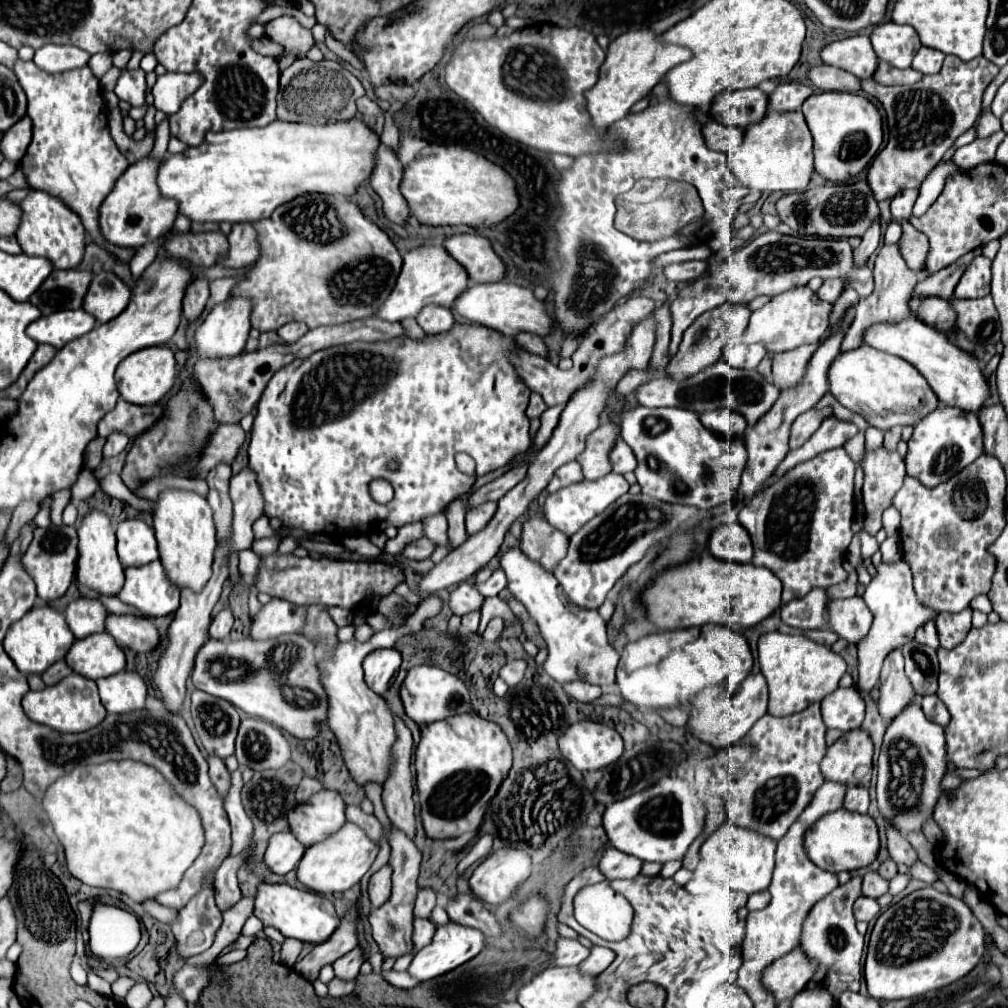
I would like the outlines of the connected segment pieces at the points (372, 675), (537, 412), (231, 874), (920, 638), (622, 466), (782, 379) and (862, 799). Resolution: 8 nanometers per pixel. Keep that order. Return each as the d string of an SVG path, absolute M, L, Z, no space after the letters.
M381 648L373 650L365 660L363 660L363 670L365 670L365 682L367 686L383 696L391 684L391 678L399 672L401 666L401 654L395 648Z
M531 394L531 400L529 400L529 408L527 408L527 416L529 416L529 420L533 420L533 418L539 418L543 412L547 410L547 404L543 402L543 398L539 396L539 394Z
M243 852L235 858L229 856L221 868L217 870L217 878L215 878L215 902L221 910L229 910L231 906L235 906L241 898L241 888L239 888L239 880L237 880L237 872L243 864L247 856L243 856Z
M929 620L923 626L919 626L919 630L915 632L915 640L919 644L927 644L931 648L939 648L939 640L937 640L937 630L935 630L935 622Z
M617 436L615 444L609 452L609 462L611 462L613 472L617 472L617 474L625 474L625 472L635 470L635 456L633 456L631 448L627 448L627 444L621 436Z
M819 342L809 344L809 346L799 346L795 350L773 356L773 376L775 376L775 386L779 390L785 390L801 380L805 372L805 364L817 346Z
M847 788L841 808L849 810L849 812L867 814L867 808L869 808L869 792L867 792L867 788Z

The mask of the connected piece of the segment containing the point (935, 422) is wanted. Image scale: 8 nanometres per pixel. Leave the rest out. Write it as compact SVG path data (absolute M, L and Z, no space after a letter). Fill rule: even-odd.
M943 406L915 426L905 458L907 474L915 476L921 484L935 486L969 466L979 454L983 454L983 428L979 418L971 416L971 412L963 412L961 408Z

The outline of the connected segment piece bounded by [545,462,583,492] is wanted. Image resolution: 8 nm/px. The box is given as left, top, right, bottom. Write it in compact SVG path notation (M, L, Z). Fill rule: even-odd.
M567 462L563 466L559 466L551 478L551 482L545 486L547 492L555 492L557 488L561 486L567 486L567 484L573 484L573 482L579 482L583 480L583 474L581 474L581 468L577 462Z

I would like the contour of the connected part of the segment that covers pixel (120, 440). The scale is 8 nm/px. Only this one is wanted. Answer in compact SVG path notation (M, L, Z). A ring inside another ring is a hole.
M113 432L111 436L107 436L107 442L105 442L105 448L103 448L103 456L105 458L111 458L111 456L117 456L119 452L123 452L129 444L129 436L123 434L123 432Z

